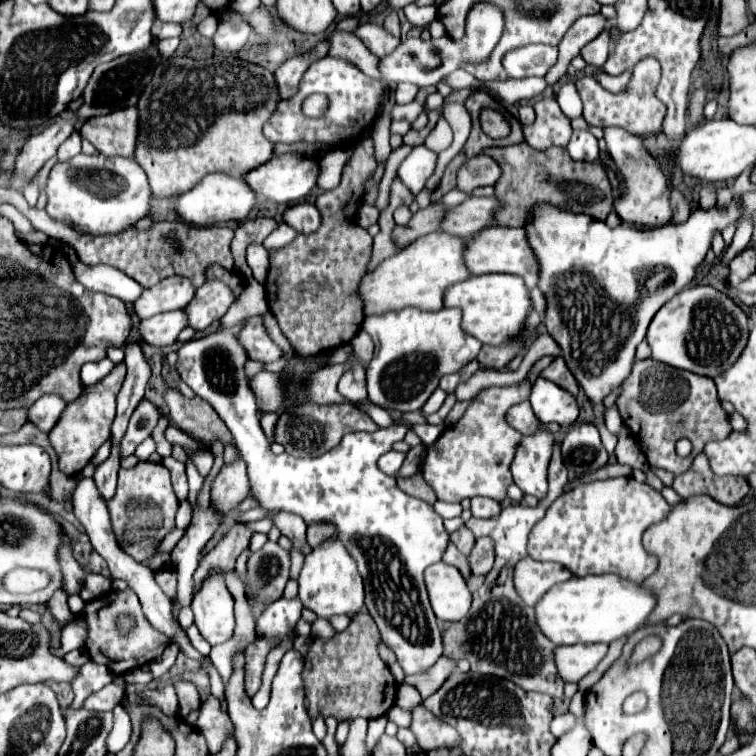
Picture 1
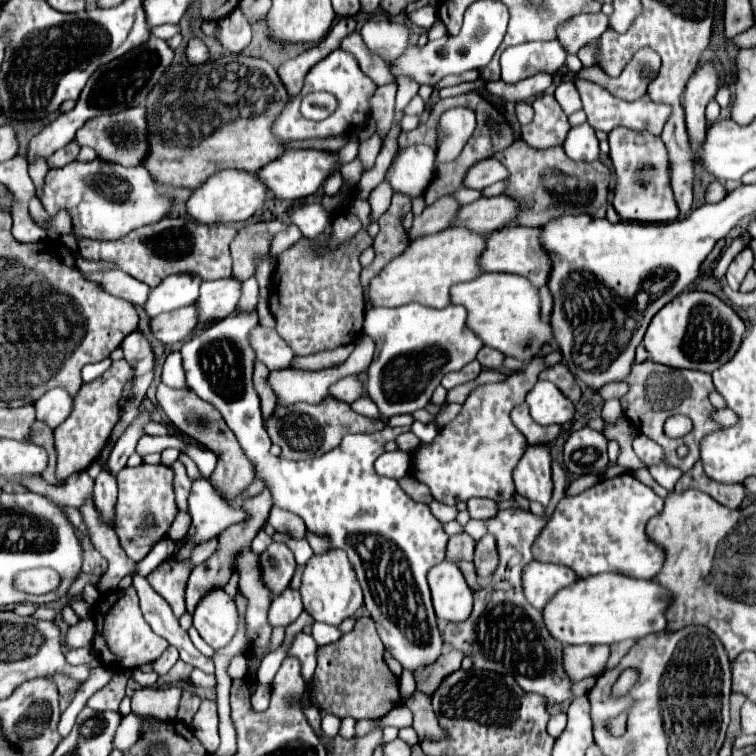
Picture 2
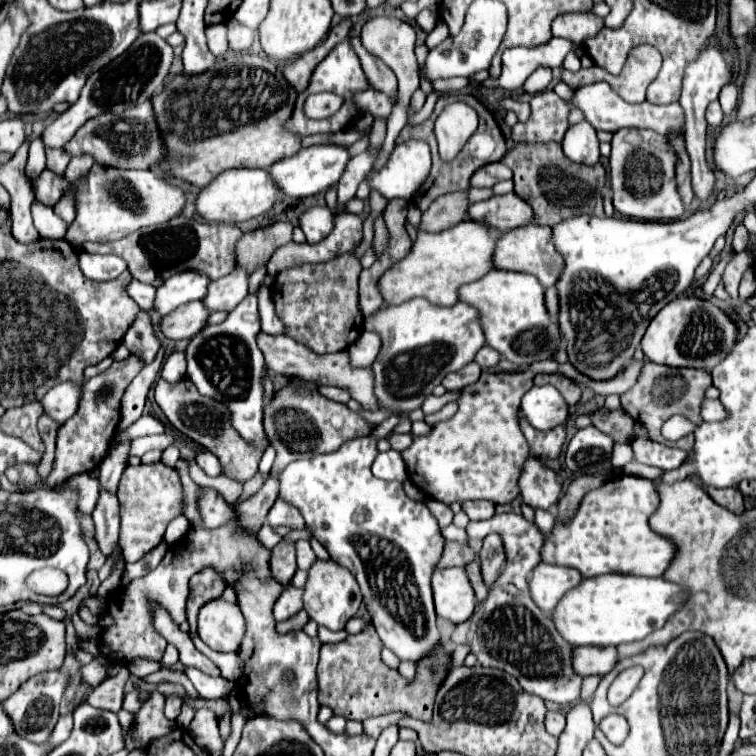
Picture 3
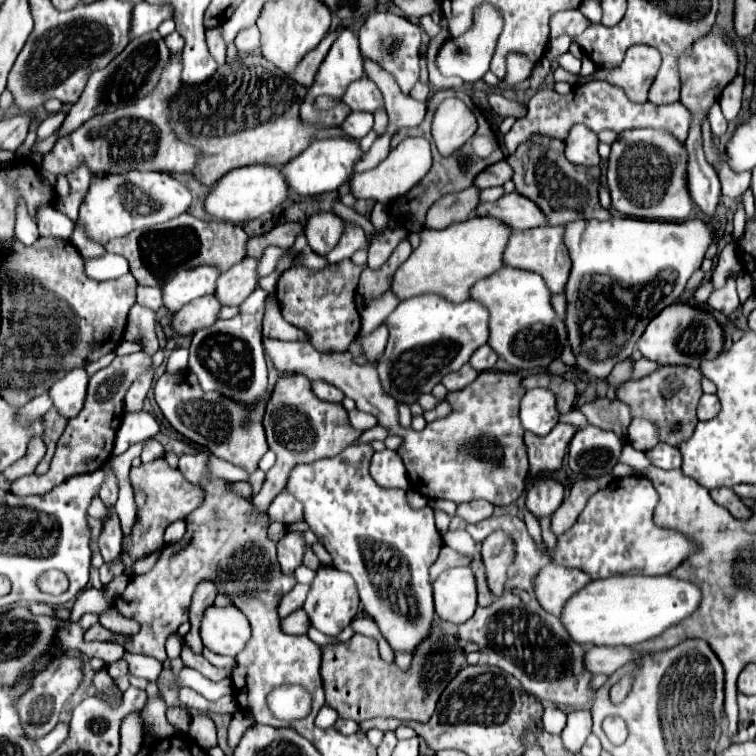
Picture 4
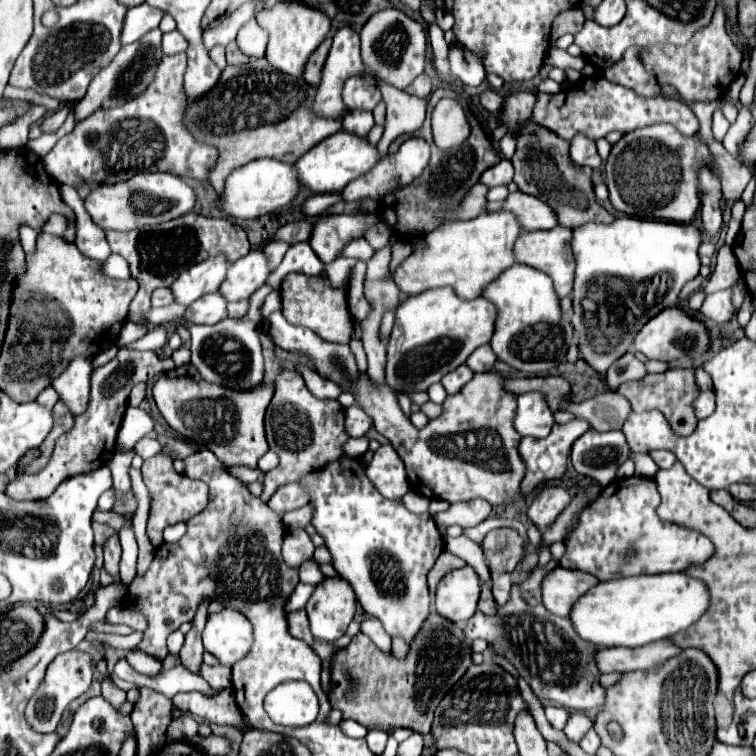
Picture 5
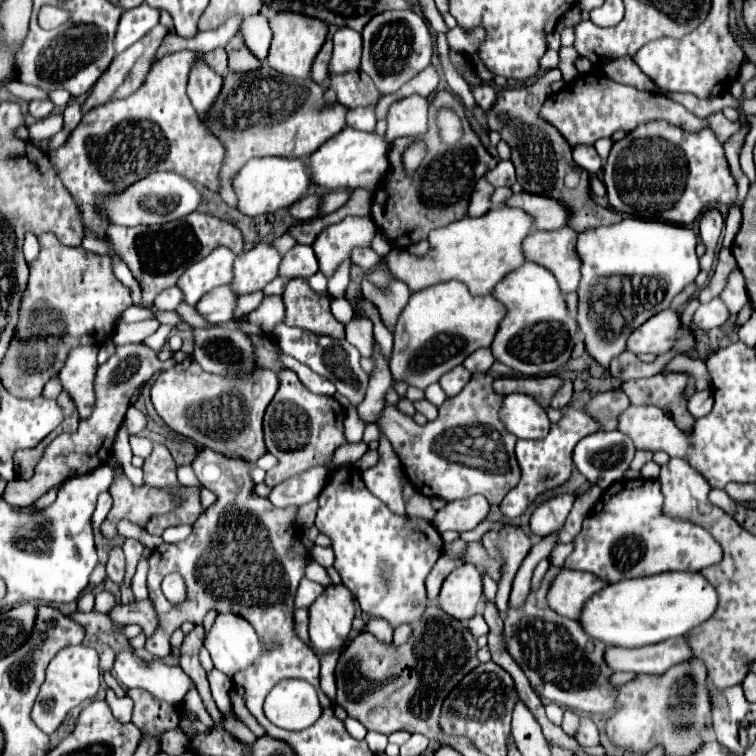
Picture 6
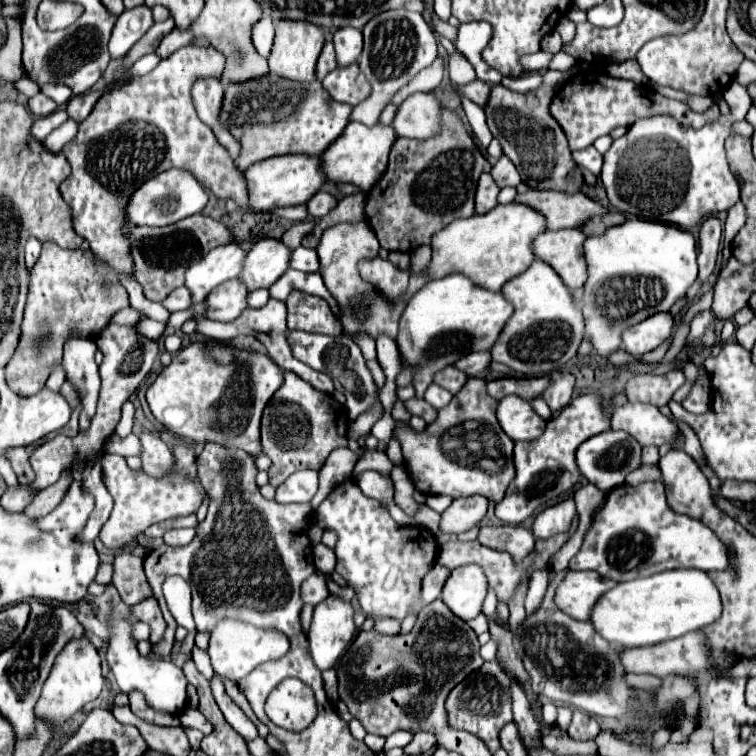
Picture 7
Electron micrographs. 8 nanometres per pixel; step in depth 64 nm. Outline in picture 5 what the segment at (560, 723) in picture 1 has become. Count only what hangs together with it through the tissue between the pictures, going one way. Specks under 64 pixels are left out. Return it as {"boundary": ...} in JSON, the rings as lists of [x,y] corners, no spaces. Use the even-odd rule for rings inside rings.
{"boundary":[[[546,706],[546,718],[554,728],[562,730],[566,724],[566,718],[568,718],[568,710],[564,710],[560,706]]]}

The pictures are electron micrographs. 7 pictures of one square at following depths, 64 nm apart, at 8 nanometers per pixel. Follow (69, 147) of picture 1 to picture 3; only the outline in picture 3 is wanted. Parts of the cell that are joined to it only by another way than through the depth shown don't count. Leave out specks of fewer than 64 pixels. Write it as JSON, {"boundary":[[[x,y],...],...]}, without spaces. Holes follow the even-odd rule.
{"boundary":[[[46,148],[46,156],[48,156],[48,168],[57,174],[64,174],[70,156],[64,150],[52,150],[52,148]]]}

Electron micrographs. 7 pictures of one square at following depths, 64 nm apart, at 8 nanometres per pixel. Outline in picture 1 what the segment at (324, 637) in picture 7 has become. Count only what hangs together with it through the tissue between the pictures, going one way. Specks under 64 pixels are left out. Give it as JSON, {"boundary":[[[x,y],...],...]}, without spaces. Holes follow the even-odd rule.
{"boundary":[[[336,538],[326,540],[322,546],[314,548],[306,556],[298,584],[300,584],[298,590],[300,602],[304,604],[304,608],[312,610],[318,618],[330,620],[332,616],[338,614],[354,616],[364,606],[364,588],[360,574],[356,572],[356,562],[348,556],[348,550]]]}

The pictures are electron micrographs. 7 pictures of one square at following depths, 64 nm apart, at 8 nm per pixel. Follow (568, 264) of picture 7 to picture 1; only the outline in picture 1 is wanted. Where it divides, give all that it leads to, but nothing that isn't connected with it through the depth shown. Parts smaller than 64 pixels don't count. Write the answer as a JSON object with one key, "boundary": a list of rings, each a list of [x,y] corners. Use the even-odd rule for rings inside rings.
{"boundary":[[[492,226],[480,232],[480,236],[472,236],[468,240],[466,248],[466,264],[472,274],[494,274],[494,272],[506,272],[522,276],[528,288],[538,286],[540,278],[540,264],[536,260],[536,254],[532,246],[528,244],[526,230],[524,228],[508,228],[508,226]]]}

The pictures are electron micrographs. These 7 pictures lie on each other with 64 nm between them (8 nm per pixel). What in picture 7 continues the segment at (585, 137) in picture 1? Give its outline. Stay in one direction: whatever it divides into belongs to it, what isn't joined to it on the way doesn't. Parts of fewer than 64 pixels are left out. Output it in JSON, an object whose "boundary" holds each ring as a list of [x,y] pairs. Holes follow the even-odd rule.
{"boundary":[[[588,146],[588,148],[584,148],[584,150],[578,150],[578,152],[574,152],[572,156],[574,156],[576,164],[588,168],[588,170],[590,170],[592,174],[596,174],[596,176],[600,174],[600,168],[602,168],[602,156],[598,154],[598,150],[596,150],[594,146]]]}

